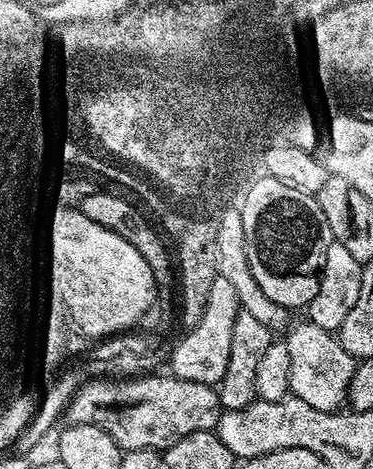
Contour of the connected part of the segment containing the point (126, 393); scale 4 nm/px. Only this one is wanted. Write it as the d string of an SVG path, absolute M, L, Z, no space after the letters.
M170 373L159 374L116 378L119 387L111 387L111 436L124 452L159 449L189 437L189 433L215 431L219 424L219 392L212 384L185 381Z

